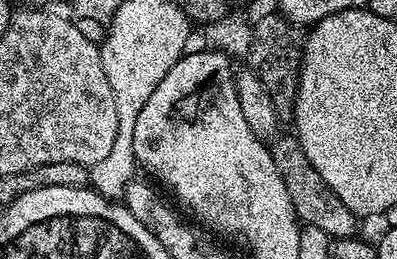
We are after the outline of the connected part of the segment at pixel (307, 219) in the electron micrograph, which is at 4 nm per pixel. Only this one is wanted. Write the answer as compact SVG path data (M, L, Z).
M295 135L277 136L271 142L274 167L278 167L278 175L282 175L282 183L286 183L286 191L290 191L290 203L294 203L294 211L304 225L319 227L331 239L352 239L357 236L356 224L358 218L355 213L330 191L330 183L314 171L310 159L306 159L306 151L302 151L302 143Z

